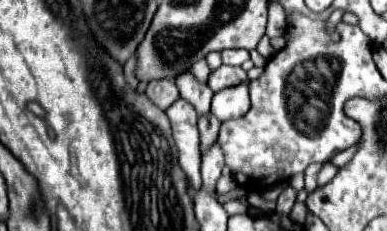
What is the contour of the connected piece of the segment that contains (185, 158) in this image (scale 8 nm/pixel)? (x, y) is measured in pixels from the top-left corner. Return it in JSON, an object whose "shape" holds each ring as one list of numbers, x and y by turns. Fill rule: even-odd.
{"shape":[[178,98,168,110,166,116,172,124,174,142,178,148,178,162,180,168,190,178,194,190,198,190,200,180,200,150,198,150,198,116,192,112,192,106]]}

